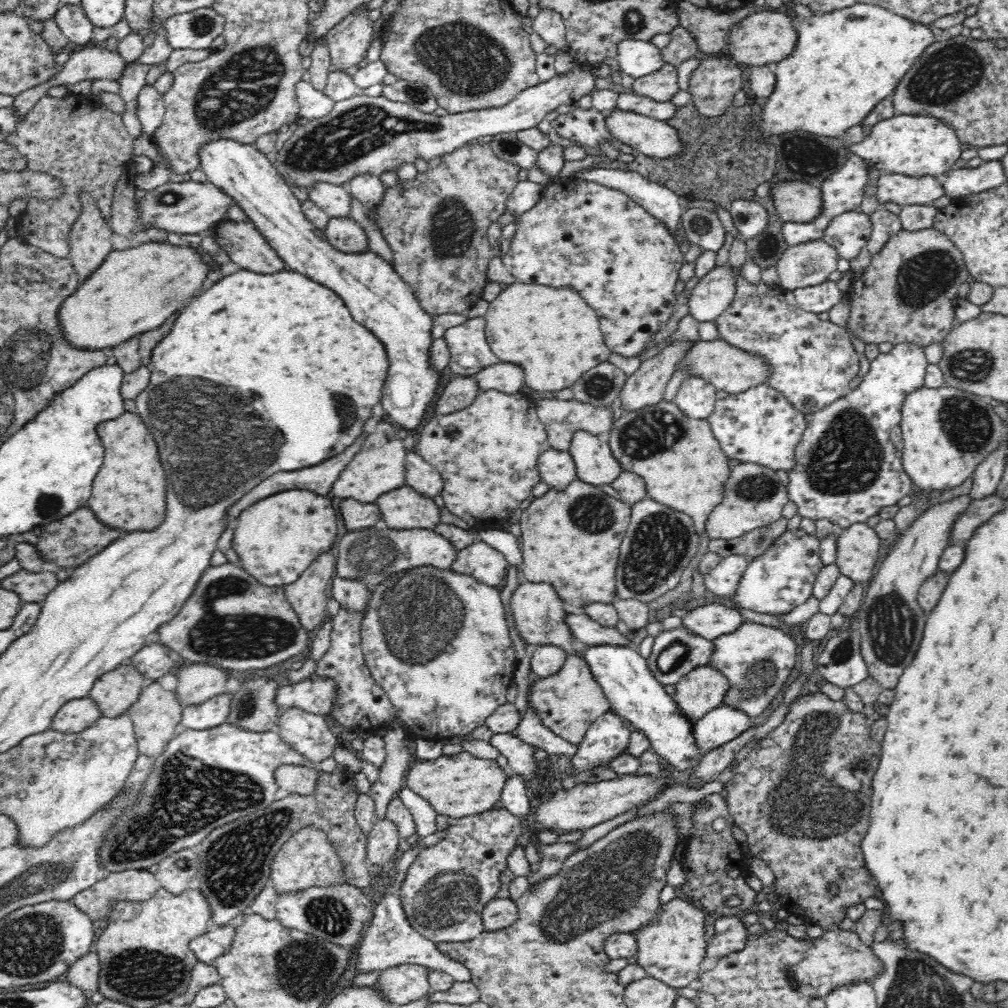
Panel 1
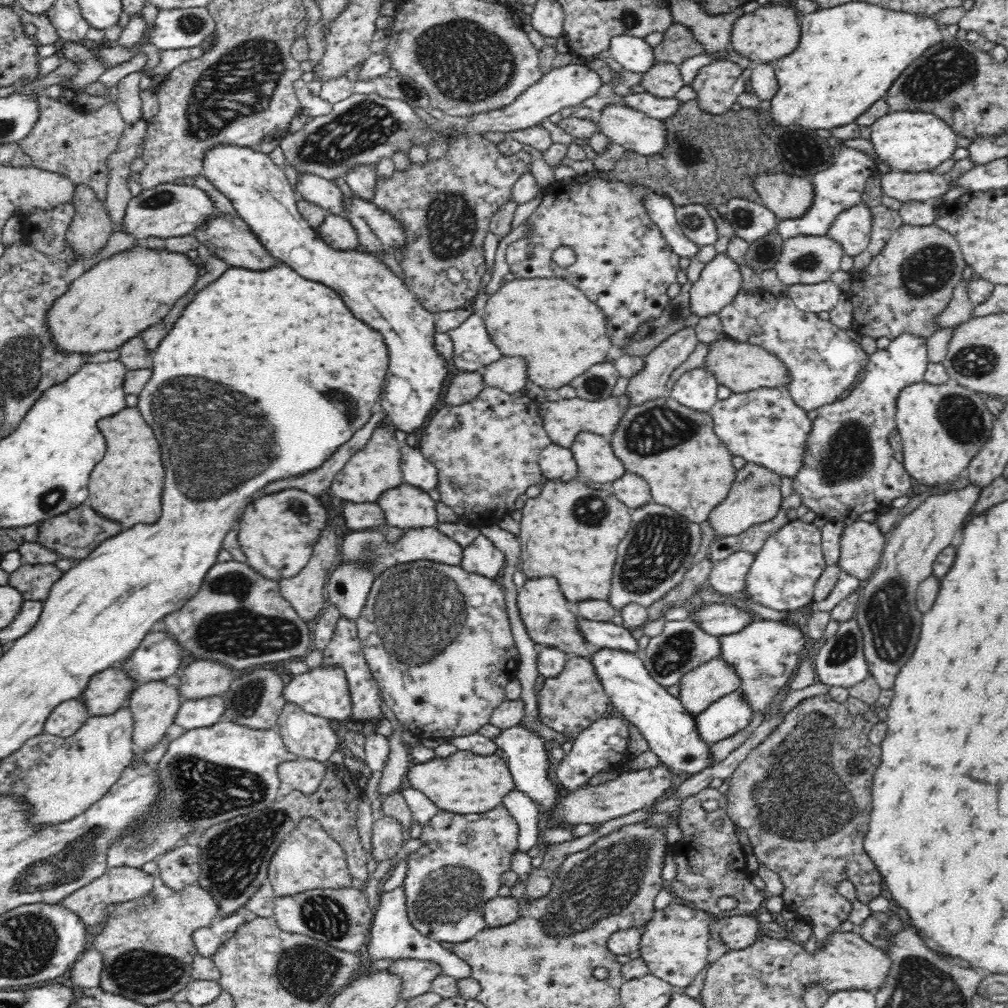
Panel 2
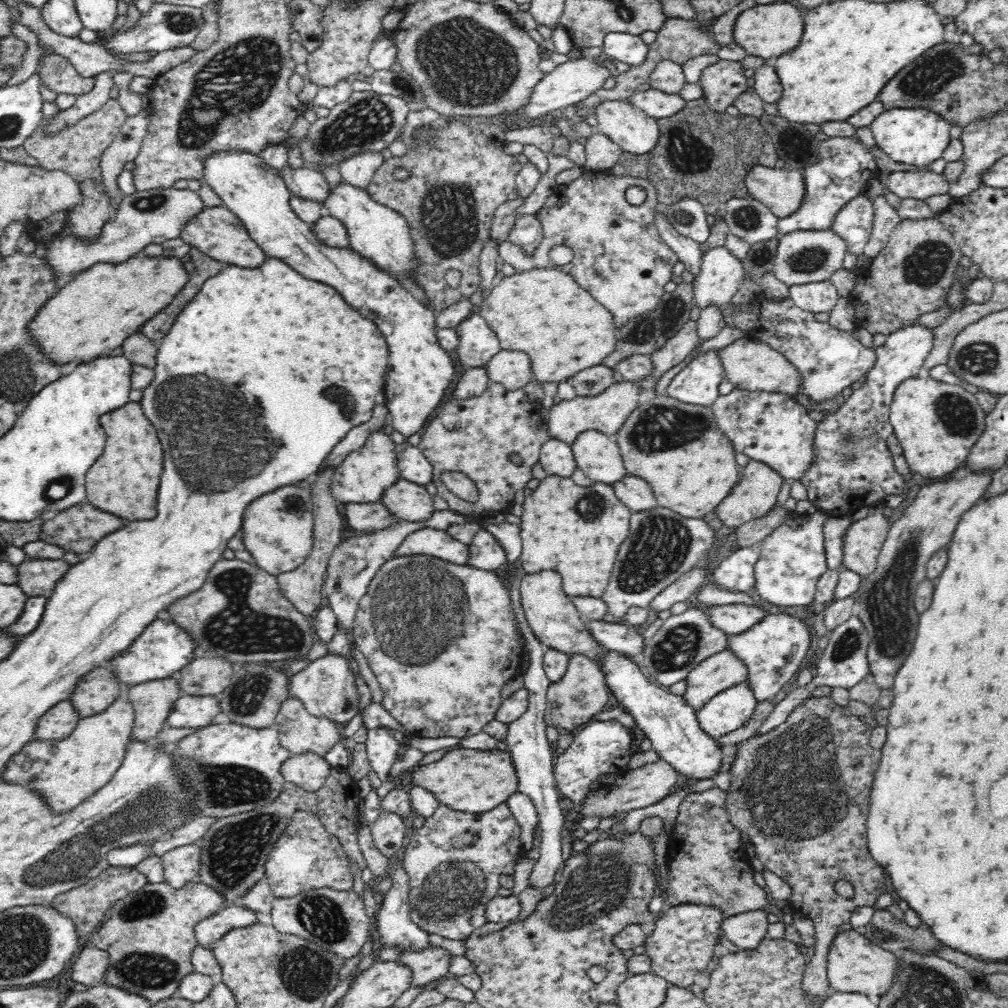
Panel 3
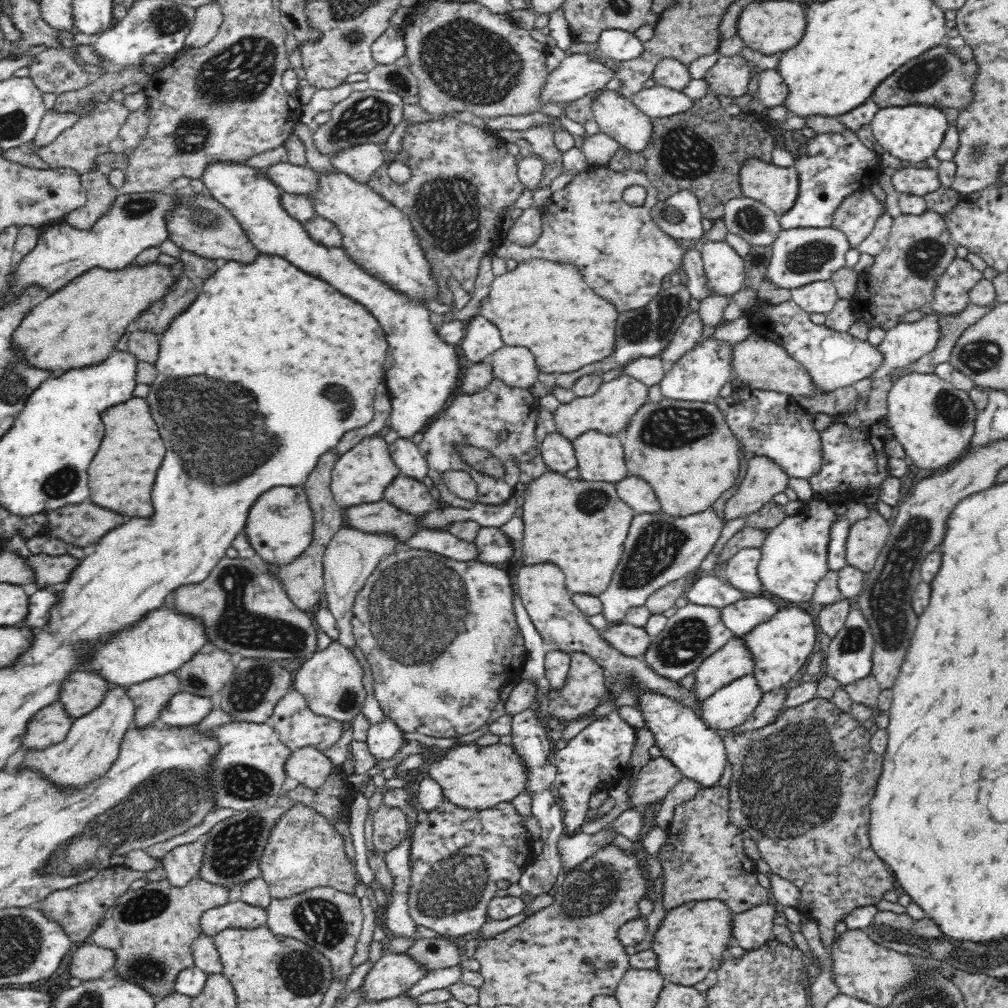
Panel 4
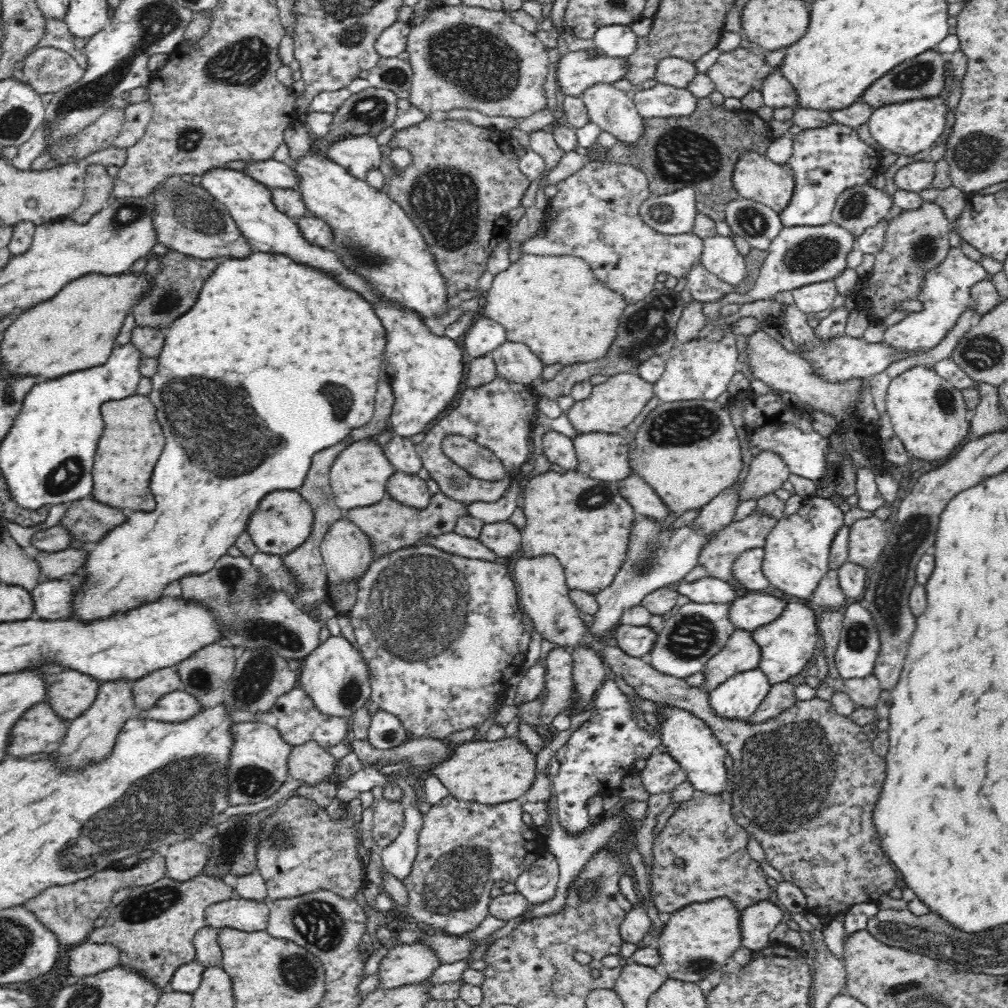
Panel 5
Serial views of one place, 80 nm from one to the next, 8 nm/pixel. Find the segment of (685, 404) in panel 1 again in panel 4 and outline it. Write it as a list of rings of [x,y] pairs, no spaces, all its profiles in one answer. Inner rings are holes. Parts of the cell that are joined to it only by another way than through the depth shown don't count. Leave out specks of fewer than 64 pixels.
[[[709,337],[706,342],[698,344],[696,348],[681,356],[674,364],[674,368],[664,375],[660,382],[662,394],[666,398],[697,403],[714,403],[719,397],[720,390],[726,382],[731,380],[730,352],[733,346],[726,342]]]

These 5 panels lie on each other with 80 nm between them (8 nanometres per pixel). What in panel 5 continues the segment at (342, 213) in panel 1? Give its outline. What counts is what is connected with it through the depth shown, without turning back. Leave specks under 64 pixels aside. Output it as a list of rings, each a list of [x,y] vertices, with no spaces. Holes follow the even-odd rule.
[[[274,159],[250,163],[244,171],[270,189],[283,188],[298,191],[301,185],[301,178],[293,170],[293,165],[288,166]]]

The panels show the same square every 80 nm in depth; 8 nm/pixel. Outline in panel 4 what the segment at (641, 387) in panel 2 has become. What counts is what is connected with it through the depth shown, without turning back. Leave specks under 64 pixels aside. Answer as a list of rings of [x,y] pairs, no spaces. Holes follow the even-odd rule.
[[[692,313],[682,321],[680,328],[674,334],[670,345],[662,351],[658,357],[663,362],[676,362],[681,356],[688,351],[693,350],[702,336],[702,321],[699,313]]]

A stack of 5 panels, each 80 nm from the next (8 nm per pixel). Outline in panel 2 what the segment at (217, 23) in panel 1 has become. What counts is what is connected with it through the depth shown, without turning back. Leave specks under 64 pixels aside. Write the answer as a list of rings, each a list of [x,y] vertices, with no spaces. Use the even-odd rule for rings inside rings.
[[[185,8],[167,11],[162,9],[158,11],[150,38],[152,44],[162,51],[177,48],[194,48],[200,47],[208,37],[216,34],[216,30],[215,18],[207,8]]]

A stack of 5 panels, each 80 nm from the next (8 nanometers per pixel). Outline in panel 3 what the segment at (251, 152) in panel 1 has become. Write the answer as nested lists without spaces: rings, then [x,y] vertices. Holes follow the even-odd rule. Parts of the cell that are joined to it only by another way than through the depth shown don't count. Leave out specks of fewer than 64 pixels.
[[[220,150],[208,156],[204,162],[203,178],[218,196],[224,201],[224,206],[232,211],[237,218],[244,223],[249,235],[256,244],[270,258],[280,259],[296,269],[300,275],[310,280],[324,282],[332,288],[336,288],[344,300],[356,308],[362,316],[368,316],[380,330],[390,350],[390,366],[386,370],[386,386],[384,386],[384,406],[390,414],[390,422],[393,422],[395,430],[405,437],[416,434],[420,428],[424,428],[426,420],[436,412],[436,408],[442,404],[454,376],[454,362],[438,343],[437,326],[435,325],[436,311],[416,301],[408,290],[393,274],[382,270],[371,260],[364,258],[351,248],[332,248],[325,245],[316,235],[312,227],[300,220],[294,209],[290,207],[290,200],[294,196],[286,186],[280,170],[268,165],[259,154],[252,154],[245,150]]]

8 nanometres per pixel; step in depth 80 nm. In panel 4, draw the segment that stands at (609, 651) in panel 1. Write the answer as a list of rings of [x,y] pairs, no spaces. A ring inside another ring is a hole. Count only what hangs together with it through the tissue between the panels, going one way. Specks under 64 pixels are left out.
[[[634,681],[623,684],[636,696],[633,706],[640,711],[644,727],[652,732],[661,755],[678,767],[684,777],[706,788],[718,785],[727,763],[727,748],[720,733],[708,729],[699,713],[677,698],[646,691]]]

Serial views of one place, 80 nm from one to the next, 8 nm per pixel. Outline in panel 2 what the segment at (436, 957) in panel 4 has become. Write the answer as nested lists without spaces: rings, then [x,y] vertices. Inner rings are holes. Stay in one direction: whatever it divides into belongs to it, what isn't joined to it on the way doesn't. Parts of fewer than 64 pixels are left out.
[[[416,959],[395,960],[385,972],[392,973],[400,979],[398,1000],[409,1001],[431,990],[432,980],[442,973],[440,965],[430,961]]]

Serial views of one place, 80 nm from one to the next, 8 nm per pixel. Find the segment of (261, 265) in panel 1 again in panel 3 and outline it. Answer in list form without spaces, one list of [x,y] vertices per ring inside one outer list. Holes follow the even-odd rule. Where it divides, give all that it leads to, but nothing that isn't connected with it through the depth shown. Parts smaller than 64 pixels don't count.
[[[227,207],[204,208],[195,218],[182,229],[179,236],[204,254],[225,263],[242,268],[258,268],[267,259],[265,252],[249,235],[248,229],[237,216]]]

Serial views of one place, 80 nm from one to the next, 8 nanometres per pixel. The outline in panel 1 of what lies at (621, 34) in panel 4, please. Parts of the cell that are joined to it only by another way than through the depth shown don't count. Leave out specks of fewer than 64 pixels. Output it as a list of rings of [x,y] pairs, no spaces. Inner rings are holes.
[[[623,40],[617,48],[617,58],[623,74],[633,79],[650,76],[666,66],[661,49],[651,42]]]

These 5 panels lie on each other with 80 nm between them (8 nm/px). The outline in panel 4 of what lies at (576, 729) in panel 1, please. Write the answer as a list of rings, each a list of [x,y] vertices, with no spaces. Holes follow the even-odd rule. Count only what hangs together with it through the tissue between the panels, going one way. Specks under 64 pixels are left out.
[[[572,652],[568,678],[563,688],[552,689],[547,694],[544,711],[551,716],[552,722],[560,720],[570,723],[592,714],[593,710],[608,697],[604,682],[604,669],[591,656],[584,652]]]

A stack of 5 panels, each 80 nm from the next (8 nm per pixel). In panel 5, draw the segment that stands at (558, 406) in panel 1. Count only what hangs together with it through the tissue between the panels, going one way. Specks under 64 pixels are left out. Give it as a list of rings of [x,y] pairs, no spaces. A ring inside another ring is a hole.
[[[616,373],[608,380],[593,386],[592,394],[584,400],[576,400],[563,412],[569,419],[576,434],[588,432],[626,433],[631,422],[641,413],[644,406],[654,396],[653,384],[634,373]]]

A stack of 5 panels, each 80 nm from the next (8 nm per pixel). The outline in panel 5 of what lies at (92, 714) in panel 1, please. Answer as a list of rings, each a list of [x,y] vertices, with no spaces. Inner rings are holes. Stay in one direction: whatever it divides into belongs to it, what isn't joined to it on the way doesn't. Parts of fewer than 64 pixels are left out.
[[[48,702],[29,708],[13,726],[7,752],[20,758],[44,754],[48,744],[65,737],[67,728]]]

